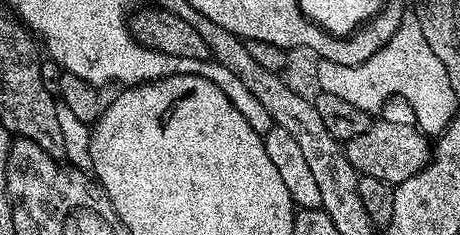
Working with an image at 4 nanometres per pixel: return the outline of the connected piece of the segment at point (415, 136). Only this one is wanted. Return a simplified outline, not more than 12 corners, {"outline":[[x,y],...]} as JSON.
{"outline":[[371,123],[345,141],[362,176],[397,186],[432,144],[413,123]]}

